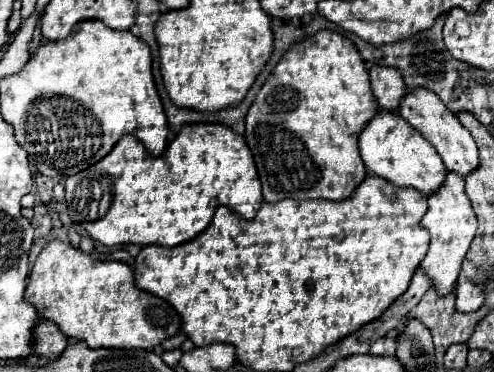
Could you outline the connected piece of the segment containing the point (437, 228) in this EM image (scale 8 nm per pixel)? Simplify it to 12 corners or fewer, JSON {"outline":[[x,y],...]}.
{"outline":[[449,173],[421,225],[421,269],[449,295],[477,231],[463,177]]}

